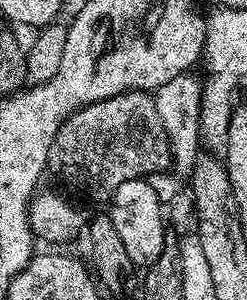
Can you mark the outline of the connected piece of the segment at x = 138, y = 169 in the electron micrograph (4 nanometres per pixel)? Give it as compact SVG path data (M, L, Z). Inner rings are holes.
M126 91L72 113L57 129L57 137L47 158L47 171L55 174L65 186L72 187L91 199L103 201L110 200L117 185L166 172L171 166L171 143L158 117L154 94L145 91Z

